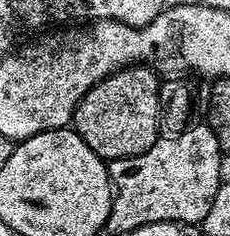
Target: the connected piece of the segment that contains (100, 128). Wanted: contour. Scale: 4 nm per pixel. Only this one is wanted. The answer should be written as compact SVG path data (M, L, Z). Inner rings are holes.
M152 68L120 69L83 95L73 113L72 128L81 136L83 143L87 143L87 147L106 162L139 155L159 139L158 88L159 77Z

